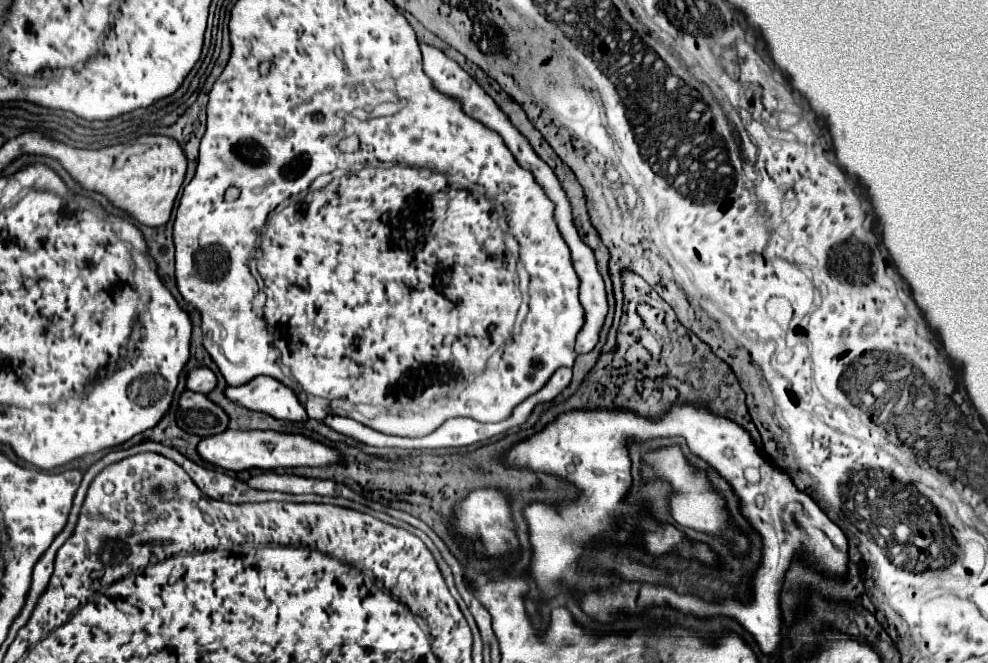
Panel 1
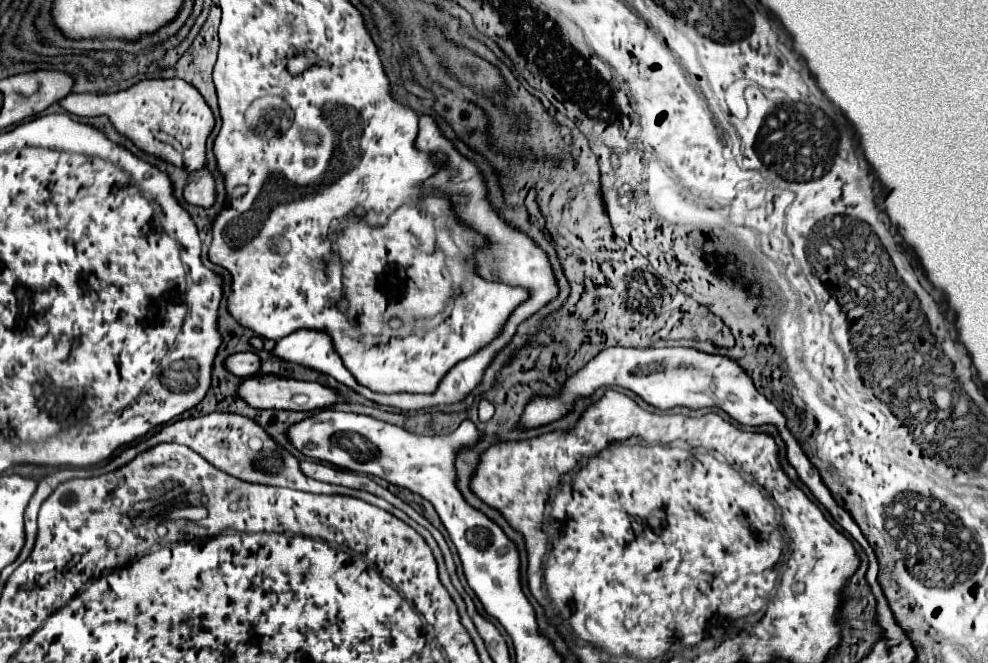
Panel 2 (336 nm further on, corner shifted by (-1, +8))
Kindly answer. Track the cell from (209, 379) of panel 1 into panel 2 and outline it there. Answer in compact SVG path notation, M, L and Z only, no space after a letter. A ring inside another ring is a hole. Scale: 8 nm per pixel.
M239 352L239 354L231 354L225 362L223 362L225 370L239 376L239 378L247 378L253 376L259 370L259 356L251 354L251 352Z

